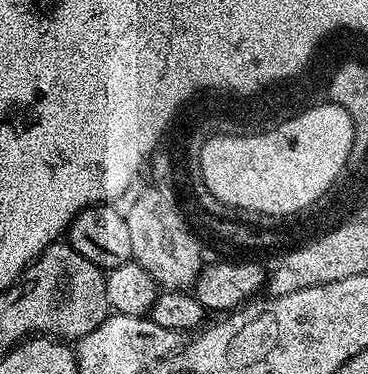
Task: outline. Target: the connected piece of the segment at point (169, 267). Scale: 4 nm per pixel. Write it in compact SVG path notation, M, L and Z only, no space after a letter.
M156 190L141 197L134 205L133 213L127 216L127 228L131 238L131 251L133 260L157 280L162 290L179 289L188 290L197 282L201 274L197 270L197 245L192 238L182 235L184 228L181 218L174 209L173 199L168 194L159 194Z

